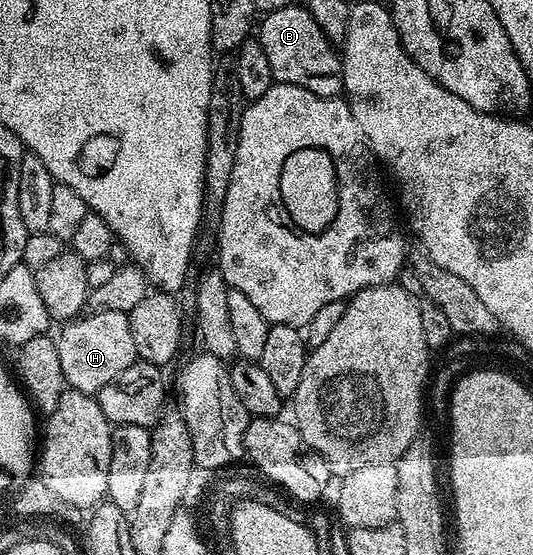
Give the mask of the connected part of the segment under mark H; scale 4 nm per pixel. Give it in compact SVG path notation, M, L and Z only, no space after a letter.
M104 311L81 316L61 326L62 334L56 340L60 351L60 367L69 388L96 395L104 383L112 383L120 371L126 370L136 359L136 346L132 344L130 314Z

